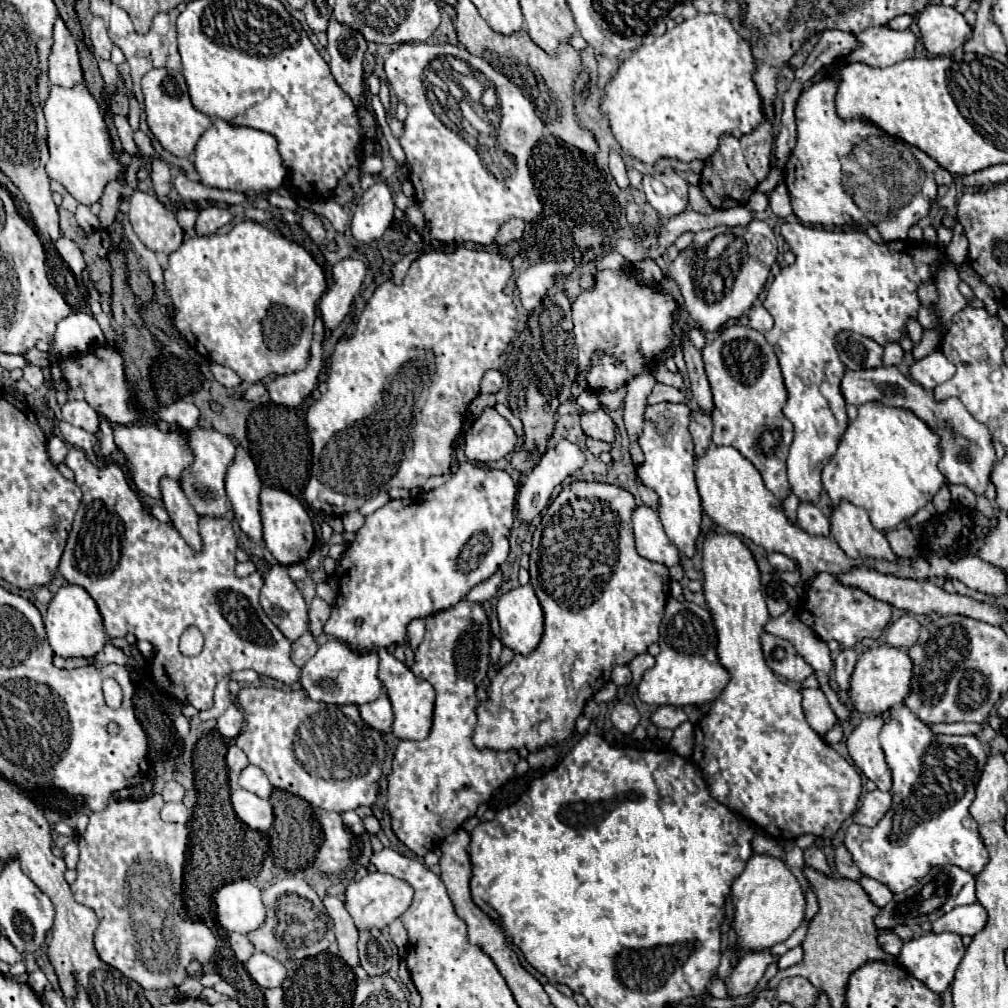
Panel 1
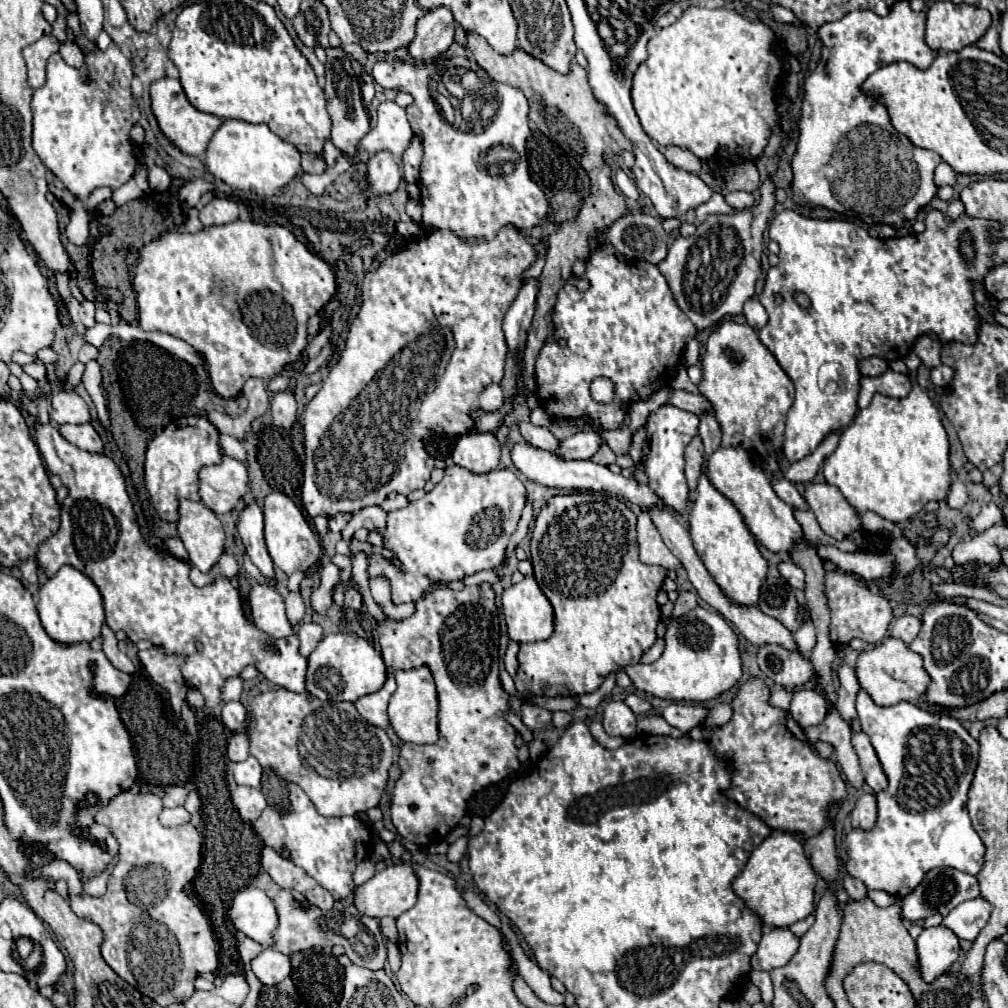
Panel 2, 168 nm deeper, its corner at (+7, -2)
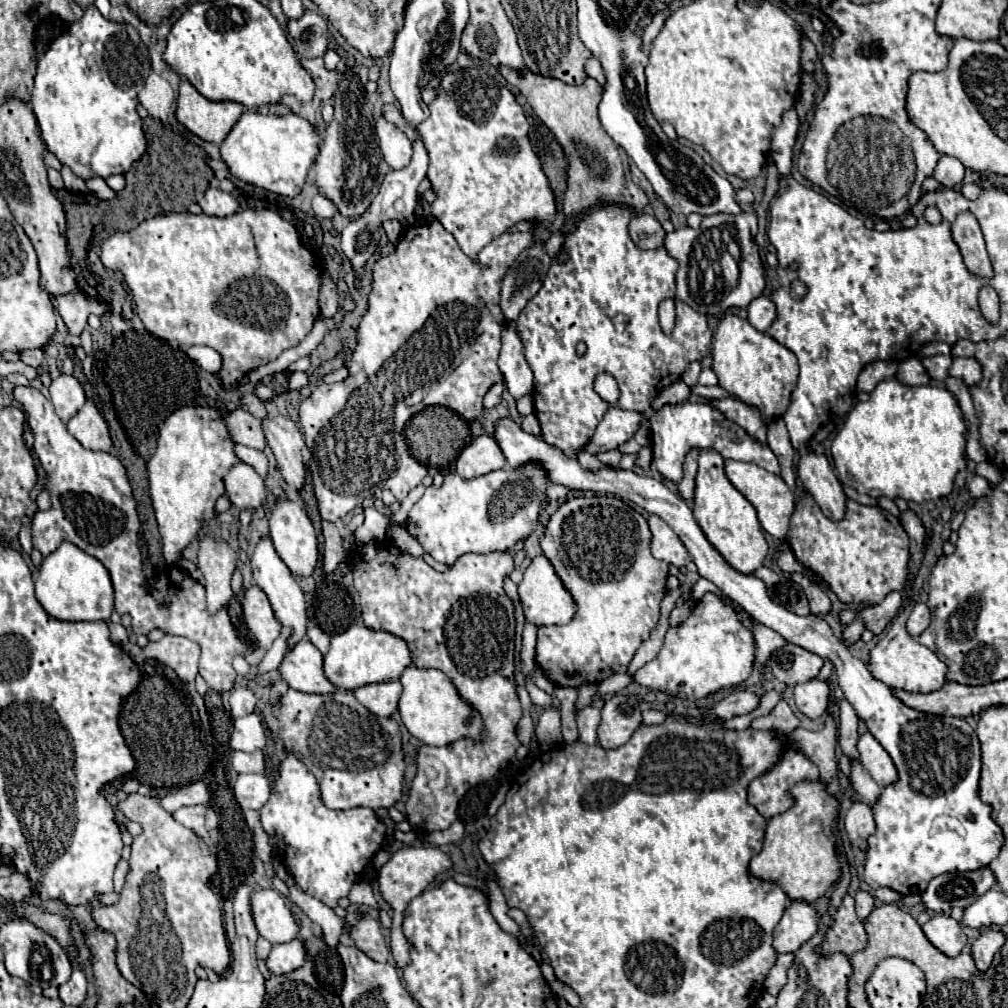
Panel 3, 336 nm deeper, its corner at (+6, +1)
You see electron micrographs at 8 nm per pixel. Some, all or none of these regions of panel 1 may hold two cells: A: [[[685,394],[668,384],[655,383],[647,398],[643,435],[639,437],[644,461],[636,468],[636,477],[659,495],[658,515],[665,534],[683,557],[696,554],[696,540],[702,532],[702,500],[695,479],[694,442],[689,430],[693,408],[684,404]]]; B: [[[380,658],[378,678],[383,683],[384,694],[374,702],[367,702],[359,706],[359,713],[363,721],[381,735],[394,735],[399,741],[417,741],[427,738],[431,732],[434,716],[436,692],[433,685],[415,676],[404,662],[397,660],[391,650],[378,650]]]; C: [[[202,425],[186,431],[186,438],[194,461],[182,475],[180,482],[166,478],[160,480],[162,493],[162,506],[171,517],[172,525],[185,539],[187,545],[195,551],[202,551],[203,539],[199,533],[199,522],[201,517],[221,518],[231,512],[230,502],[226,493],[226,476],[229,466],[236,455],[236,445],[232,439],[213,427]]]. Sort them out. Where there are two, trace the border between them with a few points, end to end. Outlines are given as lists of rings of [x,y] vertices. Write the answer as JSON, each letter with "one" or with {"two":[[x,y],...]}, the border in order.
{"A":{"two":[[683,403],[660,401],[647,405]]},"B":{"two":[[385,691],[391,704],[393,715],[390,732]]},"C":{"two":[[180,482],[180,488],[192,507],[202,516]]}}

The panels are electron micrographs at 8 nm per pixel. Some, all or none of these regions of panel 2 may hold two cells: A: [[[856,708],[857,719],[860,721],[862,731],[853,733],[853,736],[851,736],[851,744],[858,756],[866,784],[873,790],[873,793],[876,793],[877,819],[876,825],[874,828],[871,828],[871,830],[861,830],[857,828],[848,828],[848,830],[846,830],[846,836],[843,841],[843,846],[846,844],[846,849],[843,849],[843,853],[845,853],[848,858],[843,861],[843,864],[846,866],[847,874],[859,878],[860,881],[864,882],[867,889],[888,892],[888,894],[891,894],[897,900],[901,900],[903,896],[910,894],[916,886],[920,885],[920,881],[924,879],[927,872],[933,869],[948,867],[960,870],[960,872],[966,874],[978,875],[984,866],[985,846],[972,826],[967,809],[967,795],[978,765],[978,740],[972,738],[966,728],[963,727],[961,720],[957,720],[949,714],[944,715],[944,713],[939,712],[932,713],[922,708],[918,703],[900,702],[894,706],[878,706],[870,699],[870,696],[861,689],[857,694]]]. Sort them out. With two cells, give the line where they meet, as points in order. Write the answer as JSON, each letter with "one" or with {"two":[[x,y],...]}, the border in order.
{"A":{"two":[[861,731],[870,741],[887,780],[885,788],[876,793]]}}

